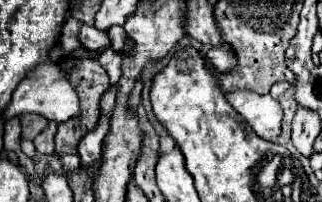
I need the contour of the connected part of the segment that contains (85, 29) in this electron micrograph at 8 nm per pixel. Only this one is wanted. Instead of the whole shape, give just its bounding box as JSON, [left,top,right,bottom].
[79,25,111,51]

